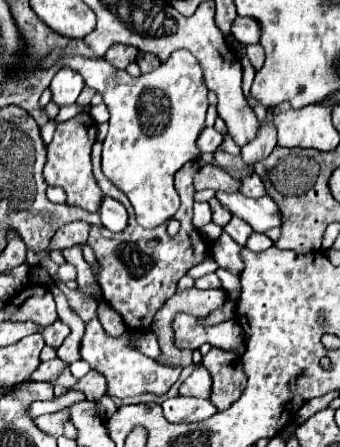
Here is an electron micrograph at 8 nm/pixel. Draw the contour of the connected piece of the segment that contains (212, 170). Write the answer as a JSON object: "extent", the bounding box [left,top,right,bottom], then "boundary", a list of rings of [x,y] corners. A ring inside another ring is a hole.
{"extent":[193,164,239,192],"boundary":[[[213,164],[203,166],[203,168],[195,174],[195,178],[193,178],[195,190],[213,188],[213,190],[227,190],[227,192],[233,190],[233,192],[235,192],[235,190],[237,190],[237,184],[239,184],[239,180],[231,178],[227,172],[215,168]]]}

